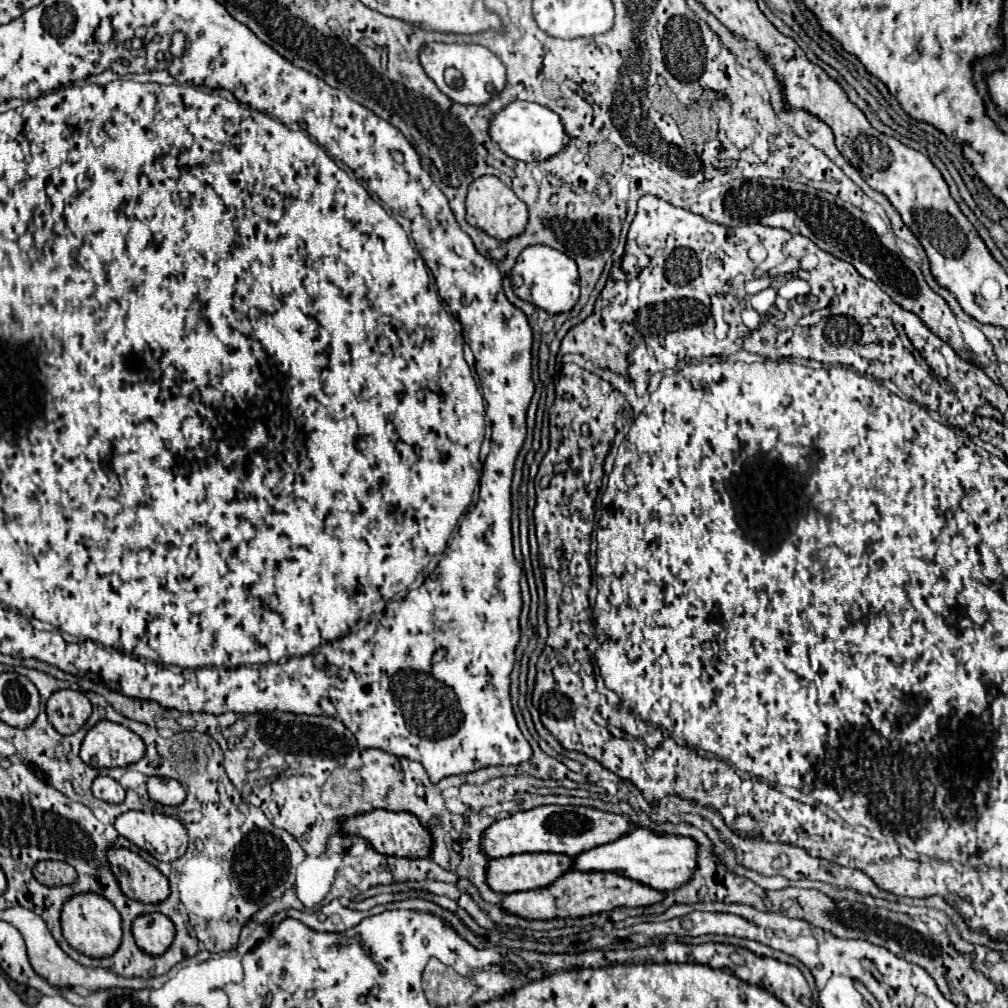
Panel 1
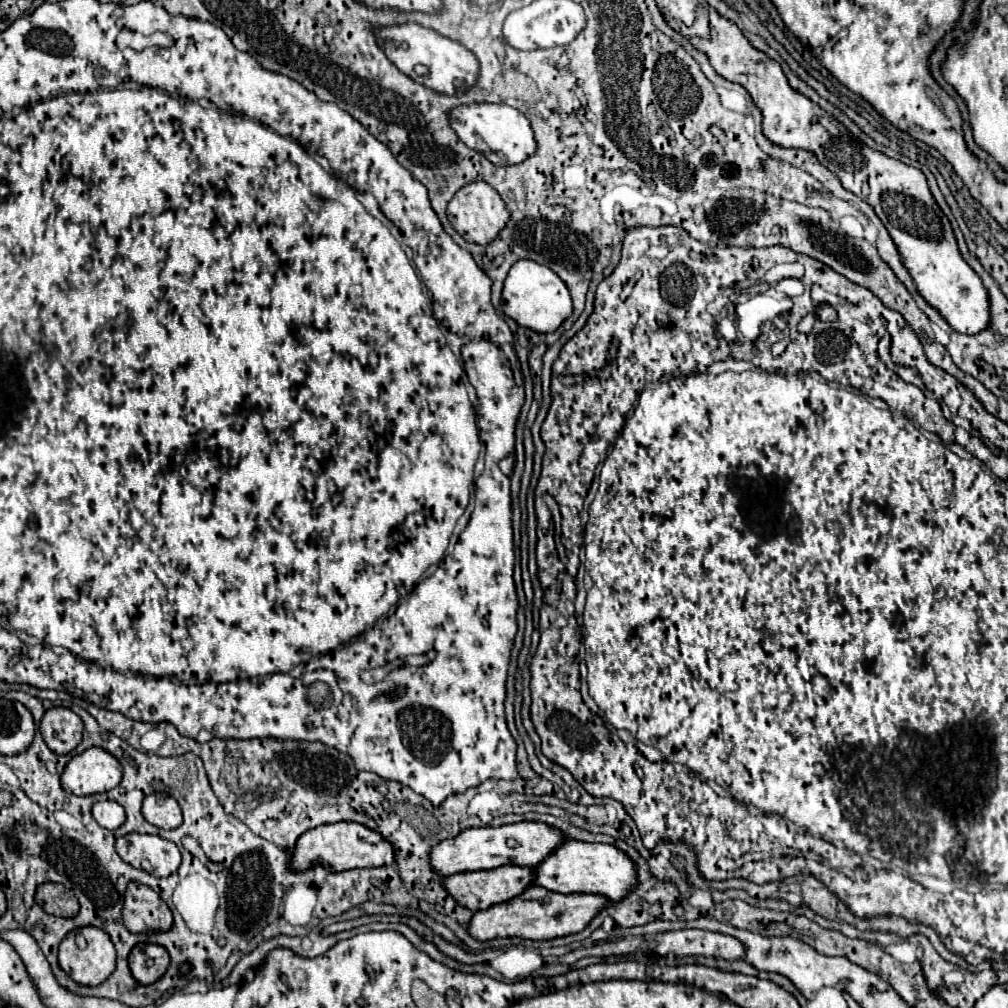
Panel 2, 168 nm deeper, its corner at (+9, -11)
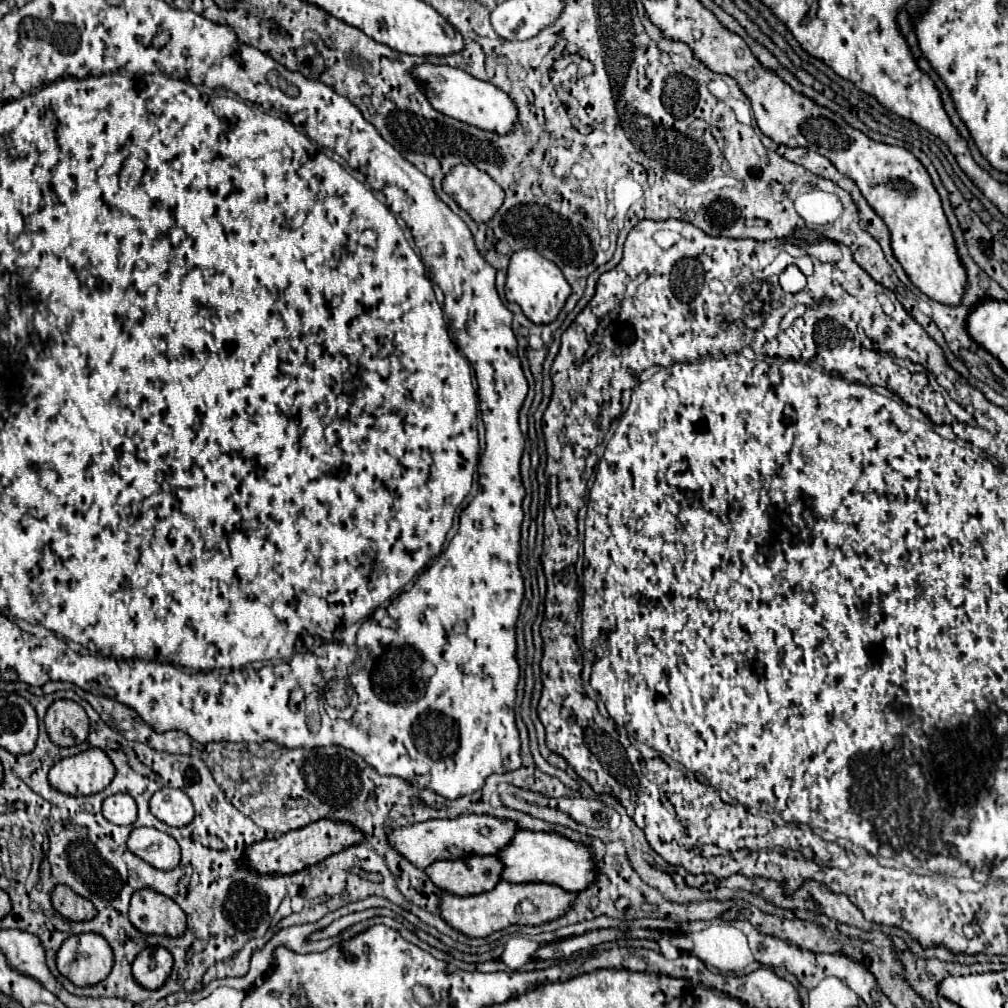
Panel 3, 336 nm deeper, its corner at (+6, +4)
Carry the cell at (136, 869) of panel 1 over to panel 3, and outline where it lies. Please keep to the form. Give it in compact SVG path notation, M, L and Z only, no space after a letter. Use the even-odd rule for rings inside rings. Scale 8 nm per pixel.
M141 889L133 895L129 919L135 929L149 935L181 937L187 929L183 909L153 889Z

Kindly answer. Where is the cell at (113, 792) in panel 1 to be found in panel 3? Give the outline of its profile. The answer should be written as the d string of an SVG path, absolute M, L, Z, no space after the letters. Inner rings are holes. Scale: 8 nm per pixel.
M125 793L111 795L103 801L103 817L115 825L131 825L137 819L137 803Z

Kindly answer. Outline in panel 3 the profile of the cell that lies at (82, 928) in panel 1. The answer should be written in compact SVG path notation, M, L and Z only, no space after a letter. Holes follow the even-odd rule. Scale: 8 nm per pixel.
M95 933L71 935L57 951L57 969L77 987L97 985L113 967L113 951L109 943Z

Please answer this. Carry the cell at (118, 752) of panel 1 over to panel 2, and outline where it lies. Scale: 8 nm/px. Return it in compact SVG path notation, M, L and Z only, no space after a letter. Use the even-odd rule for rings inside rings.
M92 746L74 756L62 774L62 786L78 796L106 792L122 780L122 764L104 748Z

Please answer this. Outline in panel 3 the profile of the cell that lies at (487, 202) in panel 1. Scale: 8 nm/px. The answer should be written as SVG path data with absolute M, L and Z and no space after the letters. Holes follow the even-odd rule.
M455 165L443 177L443 191L477 223L489 221L505 199L503 189L475 165Z

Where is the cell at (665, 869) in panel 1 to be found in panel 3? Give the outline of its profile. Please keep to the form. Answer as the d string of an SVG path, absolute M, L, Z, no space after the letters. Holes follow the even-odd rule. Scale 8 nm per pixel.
M517 831L509 845L499 849L497 857L501 857L503 863L501 879L509 883L549 883L565 891L581 891L595 879L595 861L591 851L557 833Z

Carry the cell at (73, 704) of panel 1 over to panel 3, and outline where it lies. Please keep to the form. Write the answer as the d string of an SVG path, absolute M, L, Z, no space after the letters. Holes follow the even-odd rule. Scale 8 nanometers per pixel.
M55 701L45 715L49 739L59 747L73 747L87 739L89 717L75 701Z

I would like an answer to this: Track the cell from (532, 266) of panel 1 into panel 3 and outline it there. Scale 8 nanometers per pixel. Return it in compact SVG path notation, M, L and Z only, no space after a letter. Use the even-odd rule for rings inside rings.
M521 249L511 255L511 261L507 267L505 297L507 297L507 301L517 303L523 309L527 319L531 319L537 325L545 325L545 323L555 321L555 317L563 309L569 295L571 295L571 287L565 281L559 267L555 263L547 261L535 249Z

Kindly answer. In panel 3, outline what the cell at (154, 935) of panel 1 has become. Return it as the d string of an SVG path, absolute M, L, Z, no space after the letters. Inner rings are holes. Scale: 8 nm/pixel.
M163 947L143 949L133 961L133 977L145 989L159 989L169 979L173 957Z

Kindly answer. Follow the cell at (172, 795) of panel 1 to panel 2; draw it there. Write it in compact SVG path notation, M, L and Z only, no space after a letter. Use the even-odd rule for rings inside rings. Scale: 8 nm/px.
M162 794L146 796L142 802L142 814L150 824L164 830L178 828L182 824L180 806L172 796L162 796Z

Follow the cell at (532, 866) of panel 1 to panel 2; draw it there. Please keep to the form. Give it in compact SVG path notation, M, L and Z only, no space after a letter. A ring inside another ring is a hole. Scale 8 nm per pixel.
M500 866L494 870L460 872L460 874L448 876L444 880L444 886L452 894L452 898L472 912L486 910L494 904L502 904L506 900L512 900L514 896L520 896L532 884L534 884L534 868L522 868L522 866Z

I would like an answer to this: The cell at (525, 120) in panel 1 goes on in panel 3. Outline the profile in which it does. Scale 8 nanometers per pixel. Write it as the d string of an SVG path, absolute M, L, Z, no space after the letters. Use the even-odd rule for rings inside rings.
M421 63L421 65L415 65L411 69L411 73L413 73L413 77L419 79L429 103L439 113L453 117L457 121L475 125L485 131L495 131L499 135L505 135L515 127L517 107L511 101L511 97L507 93L503 93L501 89L497 89L493 83L481 81L481 79L469 75L467 71L457 69L457 67L449 67L449 65Z

